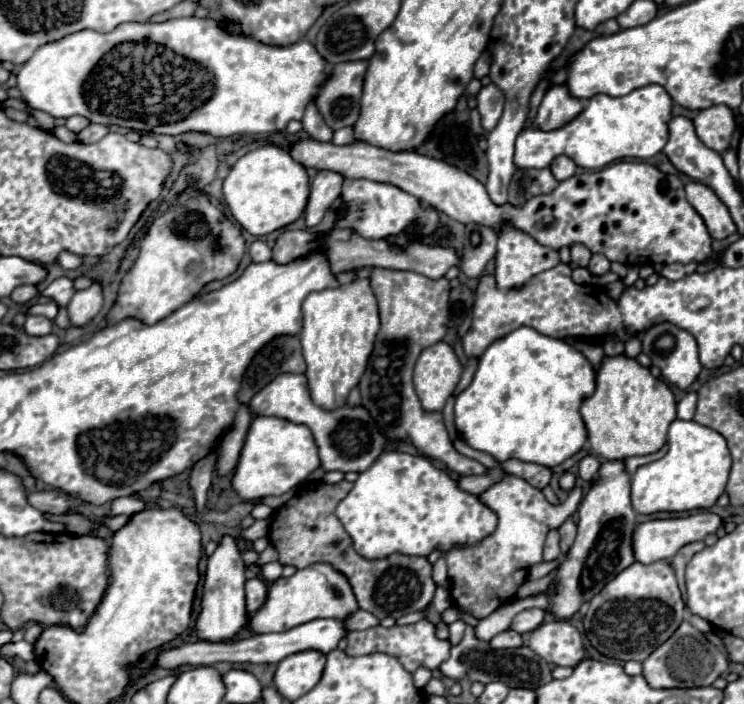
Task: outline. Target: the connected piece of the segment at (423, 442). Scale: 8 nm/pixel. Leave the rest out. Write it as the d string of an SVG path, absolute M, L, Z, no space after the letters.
M372 268L370 282L378 298L382 326L376 336L372 356L368 360L368 368L358 384L362 394L362 404L372 412L374 420L378 420L380 432L384 432L384 436L414 444L426 456L444 462L448 470L454 474L460 476L484 474L486 468L480 462L470 460L454 450L444 426L442 412L424 412L412 384L412 372L422 350L440 342L446 334L450 280L448 278L432 280L418 272Z

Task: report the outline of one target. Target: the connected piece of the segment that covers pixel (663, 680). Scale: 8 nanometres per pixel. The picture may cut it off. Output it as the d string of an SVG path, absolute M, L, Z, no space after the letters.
M682 622L682 626L662 646L658 646L642 662L642 666L644 678L652 688L696 688L696 686L710 686L720 674L724 674L728 668L728 658L692 624Z

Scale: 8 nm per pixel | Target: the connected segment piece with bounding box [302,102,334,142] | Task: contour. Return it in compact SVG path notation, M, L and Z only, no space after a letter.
M314 102L308 106L304 118L302 118L302 124L304 124L304 130L310 134L310 138L318 140L318 142L330 142L332 136L334 136L334 130L328 128L324 124L324 120L320 120L320 114L316 112L316 106Z

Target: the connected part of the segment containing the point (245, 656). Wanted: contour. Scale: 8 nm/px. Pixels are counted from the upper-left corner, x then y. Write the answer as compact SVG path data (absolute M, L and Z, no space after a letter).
M312 620L308 624L300 624L288 632L278 632L278 634L256 634L244 640L236 642L194 642L194 644L184 644L174 650L164 650L158 656L158 666L160 668L178 668L182 664L190 666L212 666L216 662L254 662L254 664L278 664L290 654L304 652L304 650L318 650L322 654L328 654L336 650L338 642L348 636L348 630L344 622L340 620Z

